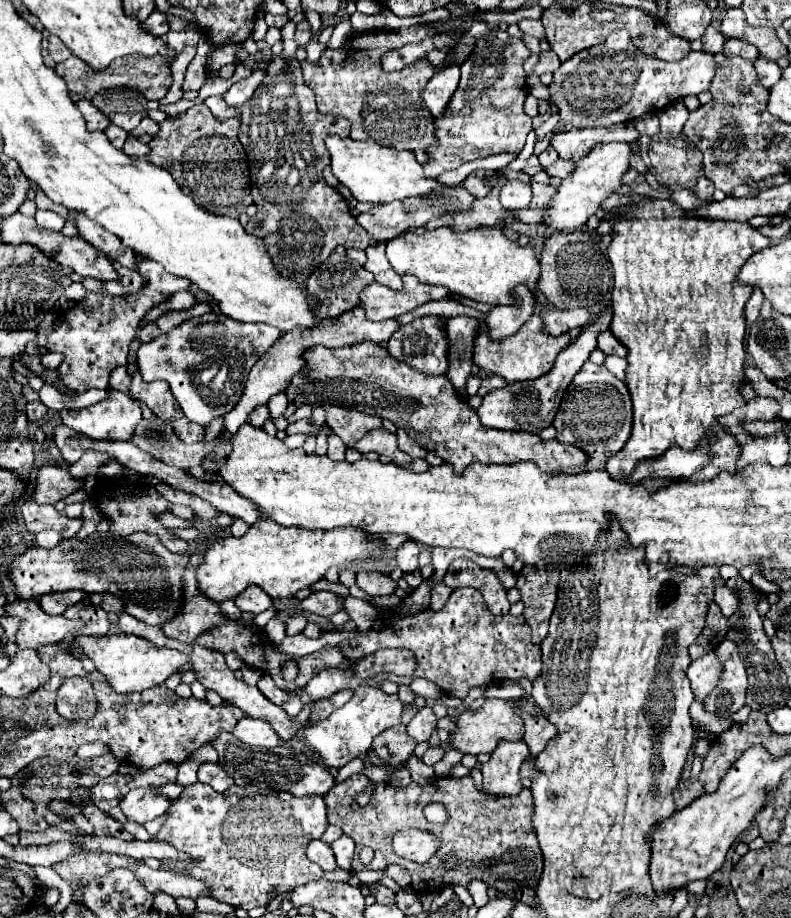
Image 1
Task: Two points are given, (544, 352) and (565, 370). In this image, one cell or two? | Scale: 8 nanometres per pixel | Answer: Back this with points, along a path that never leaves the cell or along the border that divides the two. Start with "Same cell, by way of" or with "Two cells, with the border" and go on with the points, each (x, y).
Two cells, with the border (506, 383), (532, 382), (533, 380), (543, 378), (544, 375), (549, 374), (554, 369), (557, 356), (566, 347), (571, 346), (573, 340)

